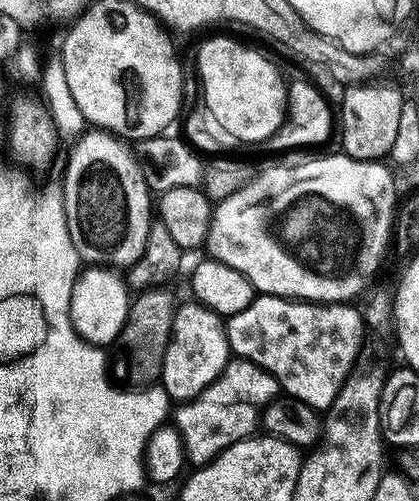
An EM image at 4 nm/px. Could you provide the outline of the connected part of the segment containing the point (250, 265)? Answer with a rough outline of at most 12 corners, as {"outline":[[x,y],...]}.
{"outline":[[386,162],[260,170],[210,258],[256,292],[350,304],[397,219]]}

